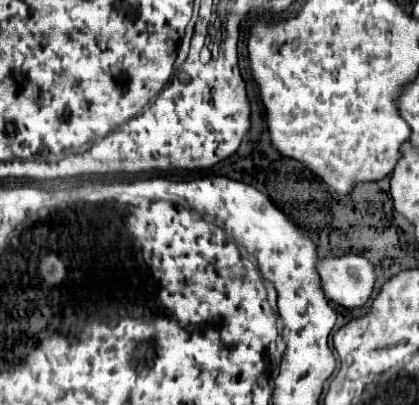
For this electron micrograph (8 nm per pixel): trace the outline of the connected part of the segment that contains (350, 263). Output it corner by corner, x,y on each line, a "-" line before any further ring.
344,255
344,257
336,257
336,259
320,259
318,263
318,273
322,277
322,287
324,287
324,295
346,307
346,309
358,309
364,307
366,301
372,295
374,283
376,283
376,269
374,265
362,257
362,255

